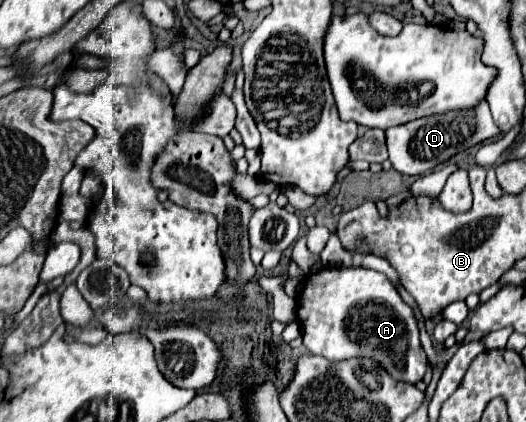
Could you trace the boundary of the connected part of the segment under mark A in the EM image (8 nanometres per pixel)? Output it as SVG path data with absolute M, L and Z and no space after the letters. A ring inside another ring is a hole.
M362 266L320 268L304 278L298 294L298 320L310 354L320 354L330 362L372 358L394 380L410 384L422 380L426 372L428 358L420 344L416 316L382 272Z

